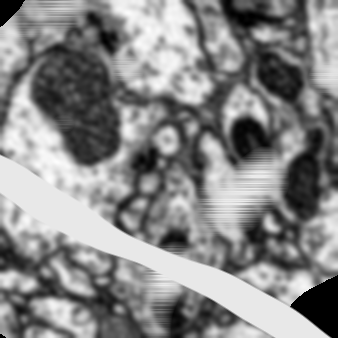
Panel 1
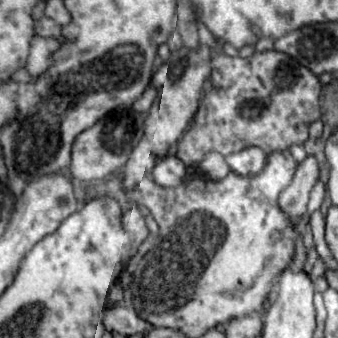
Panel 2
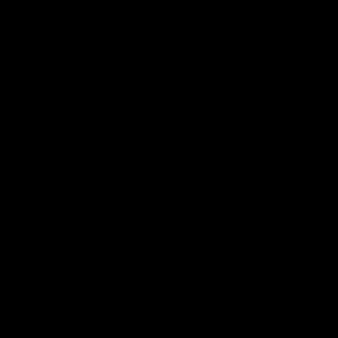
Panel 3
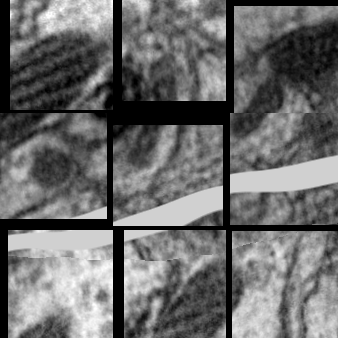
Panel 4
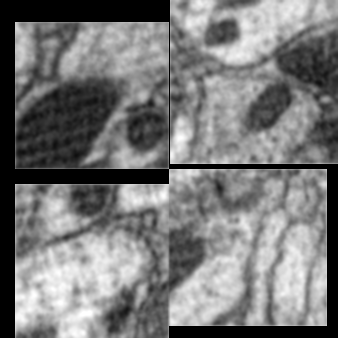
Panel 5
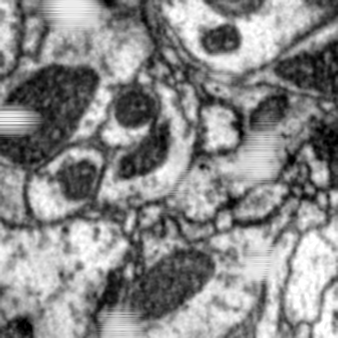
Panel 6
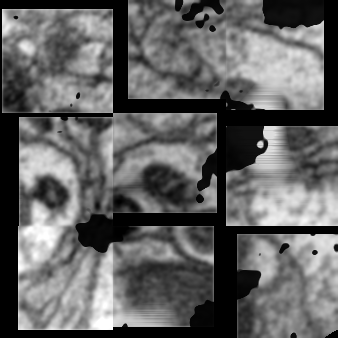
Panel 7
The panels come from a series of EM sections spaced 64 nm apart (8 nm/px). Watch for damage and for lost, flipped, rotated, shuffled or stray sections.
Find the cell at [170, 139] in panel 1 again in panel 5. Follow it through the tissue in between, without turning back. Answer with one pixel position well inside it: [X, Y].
[167, 223]

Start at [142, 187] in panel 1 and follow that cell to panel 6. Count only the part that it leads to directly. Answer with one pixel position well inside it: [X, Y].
[224, 222]

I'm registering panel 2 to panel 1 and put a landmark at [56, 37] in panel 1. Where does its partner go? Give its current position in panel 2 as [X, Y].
[134, 319]

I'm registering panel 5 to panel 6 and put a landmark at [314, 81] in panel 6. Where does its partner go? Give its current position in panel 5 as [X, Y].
[314, 75]

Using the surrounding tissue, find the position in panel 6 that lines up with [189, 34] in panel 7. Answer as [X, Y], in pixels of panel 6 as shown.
[271, 234]

